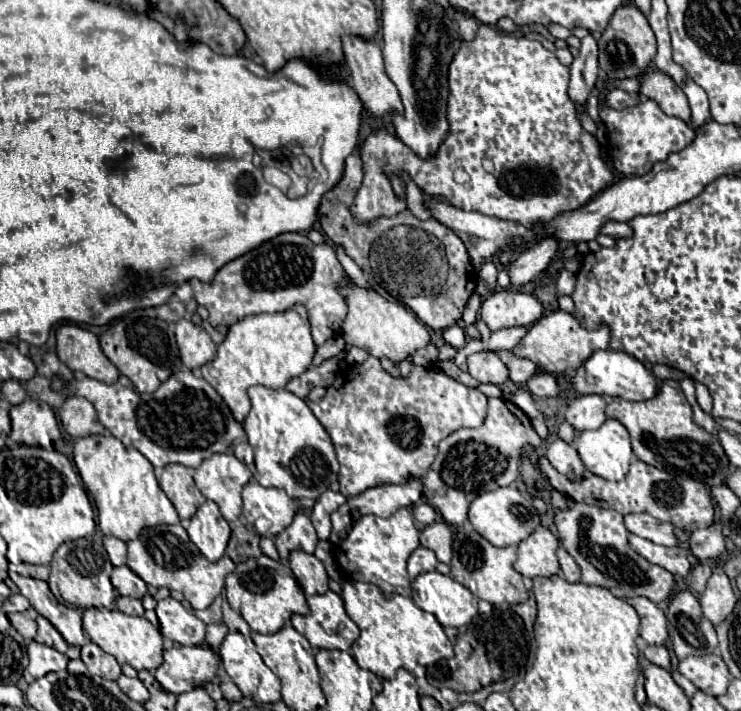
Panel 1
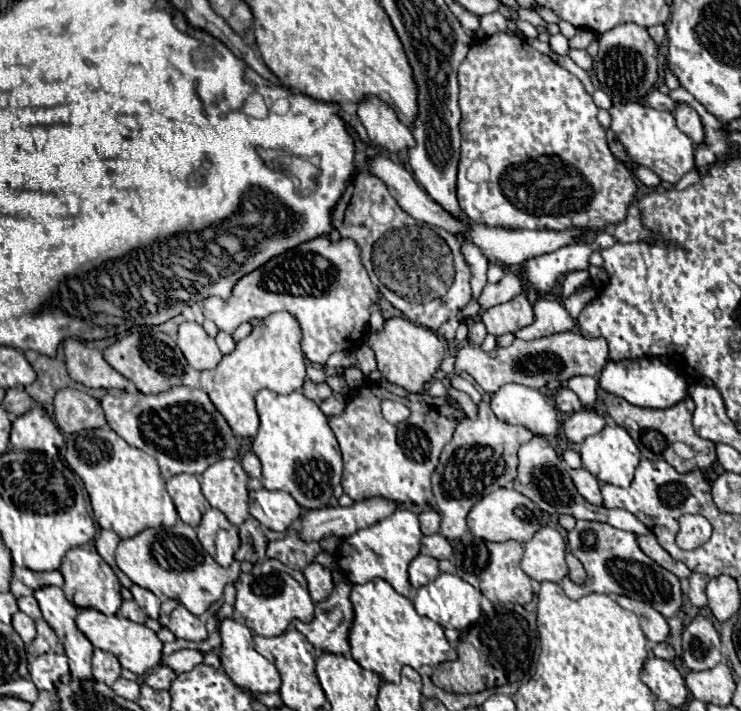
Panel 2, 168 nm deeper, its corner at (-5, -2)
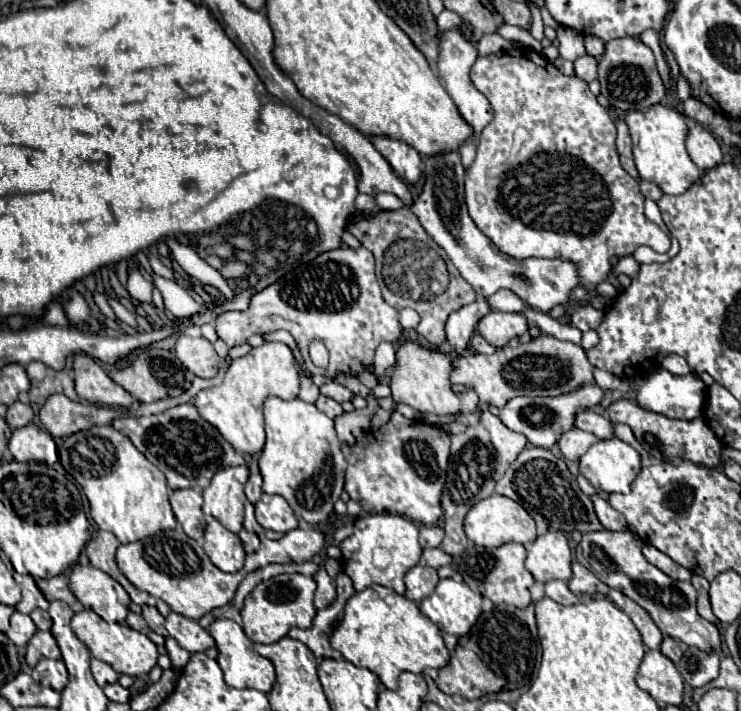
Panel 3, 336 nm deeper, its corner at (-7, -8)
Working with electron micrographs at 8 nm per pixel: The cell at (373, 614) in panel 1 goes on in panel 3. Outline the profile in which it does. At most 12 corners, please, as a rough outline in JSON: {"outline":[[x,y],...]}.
{"outline":[[383,585],[347,601],[331,647],[397,689],[449,661],[439,627]]}

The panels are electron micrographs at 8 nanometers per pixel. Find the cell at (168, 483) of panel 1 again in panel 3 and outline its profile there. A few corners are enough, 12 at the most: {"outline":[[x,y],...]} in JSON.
{"outline":[[199,489],[169,497],[175,519],[191,539],[203,539]]}

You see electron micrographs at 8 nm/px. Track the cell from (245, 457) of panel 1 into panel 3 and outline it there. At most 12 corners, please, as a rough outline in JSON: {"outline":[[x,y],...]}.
{"outline":[[257,467],[244,487],[245,495],[253,505],[263,494],[262,476]]}

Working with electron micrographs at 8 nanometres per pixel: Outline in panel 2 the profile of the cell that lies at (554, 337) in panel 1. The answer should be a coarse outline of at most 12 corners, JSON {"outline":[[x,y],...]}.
{"outline":[[565,331],[491,353],[467,345],[455,373],[485,393],[601,373],[603,337]]}

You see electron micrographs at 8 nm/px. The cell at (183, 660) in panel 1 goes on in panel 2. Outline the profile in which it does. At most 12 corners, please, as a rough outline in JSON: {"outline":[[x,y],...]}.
{"outline":[[159,665],[145,683],[153,689],[169,689],[177,673]]}

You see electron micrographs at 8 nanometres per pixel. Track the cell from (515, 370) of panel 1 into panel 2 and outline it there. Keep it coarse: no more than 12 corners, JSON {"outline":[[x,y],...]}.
{"outline":[[597,377],[549,381],[549,389],[569,387],[585,407],[595,407]]}

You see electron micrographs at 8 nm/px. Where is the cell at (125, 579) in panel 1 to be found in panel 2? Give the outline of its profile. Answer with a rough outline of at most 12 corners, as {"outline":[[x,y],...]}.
{"outline":[[139,585],[131,587],[133,599],[151,617],[159,617],[159,599]]}

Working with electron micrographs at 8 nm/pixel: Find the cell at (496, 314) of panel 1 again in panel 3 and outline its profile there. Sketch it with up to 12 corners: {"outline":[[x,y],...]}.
{"outline":[[491,311],[477,333],[493,347],[521,337],[527,319],[519,313]]}

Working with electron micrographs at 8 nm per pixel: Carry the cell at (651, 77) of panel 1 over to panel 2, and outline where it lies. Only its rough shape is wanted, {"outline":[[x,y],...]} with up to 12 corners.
{"outline":[[677,101],[677,127],[703,143],[703,123],[697,111]]}

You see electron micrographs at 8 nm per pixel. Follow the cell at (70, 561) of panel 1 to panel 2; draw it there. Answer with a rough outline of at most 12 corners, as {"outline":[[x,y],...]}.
{"outline":[[73,547],[59,567],[65,597],[115,615],[121,583],[93,547]]}

